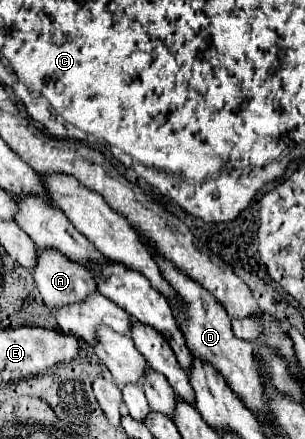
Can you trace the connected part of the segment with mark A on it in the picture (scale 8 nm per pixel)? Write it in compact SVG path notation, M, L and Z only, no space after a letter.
M38 249L34 281L44 303L54 311L76 301L86 301L98 291L96 281L86 273L84 267L72 263L52 249Z

